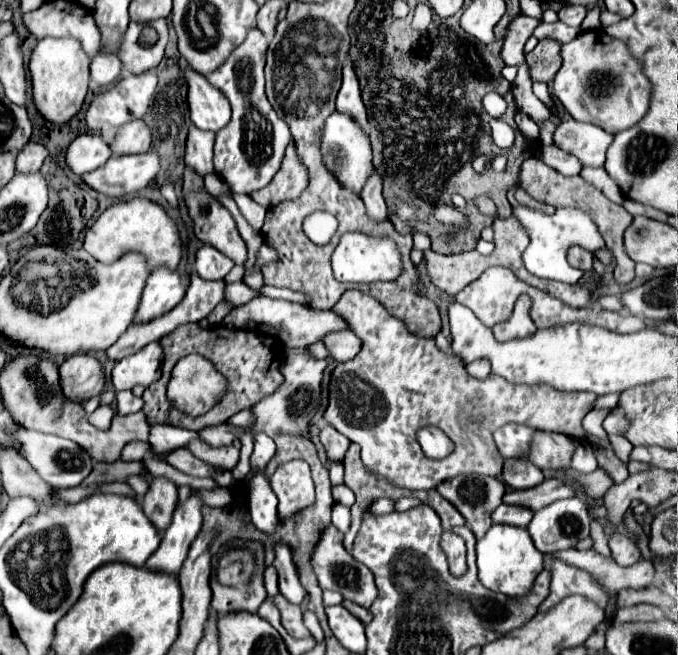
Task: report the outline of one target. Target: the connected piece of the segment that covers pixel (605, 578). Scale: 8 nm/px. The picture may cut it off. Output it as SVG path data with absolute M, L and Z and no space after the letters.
M593 548L581 550L581 552L579 550L551 552L549 556L555 560L561 560L565 564L577 566L581 570L587 570L607 590L613 590L615 594L625 588L641 590L641 588L651 586L651 582L653 582L653 564L649 560L639 560L633 566L619 566L613 558L601 556Z

